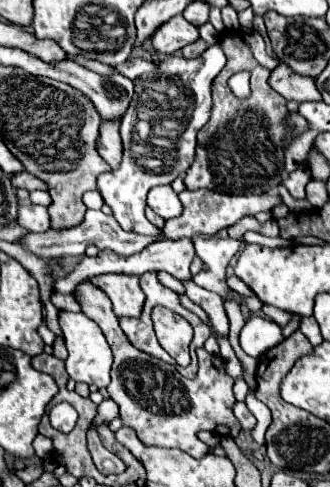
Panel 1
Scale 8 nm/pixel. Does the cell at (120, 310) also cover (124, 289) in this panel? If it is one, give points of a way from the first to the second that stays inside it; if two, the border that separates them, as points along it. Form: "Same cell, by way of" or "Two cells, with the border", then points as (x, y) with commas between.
Same cell, by way of (124, 309)

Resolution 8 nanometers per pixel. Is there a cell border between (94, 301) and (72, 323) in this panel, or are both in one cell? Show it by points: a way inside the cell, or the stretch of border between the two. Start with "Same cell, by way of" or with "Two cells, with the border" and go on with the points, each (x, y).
Two cells, with the border (80, 313), (88, 316), (99, 325), (112, 350), (114, 360), (110, 371), (110, 384), (106, 388)

